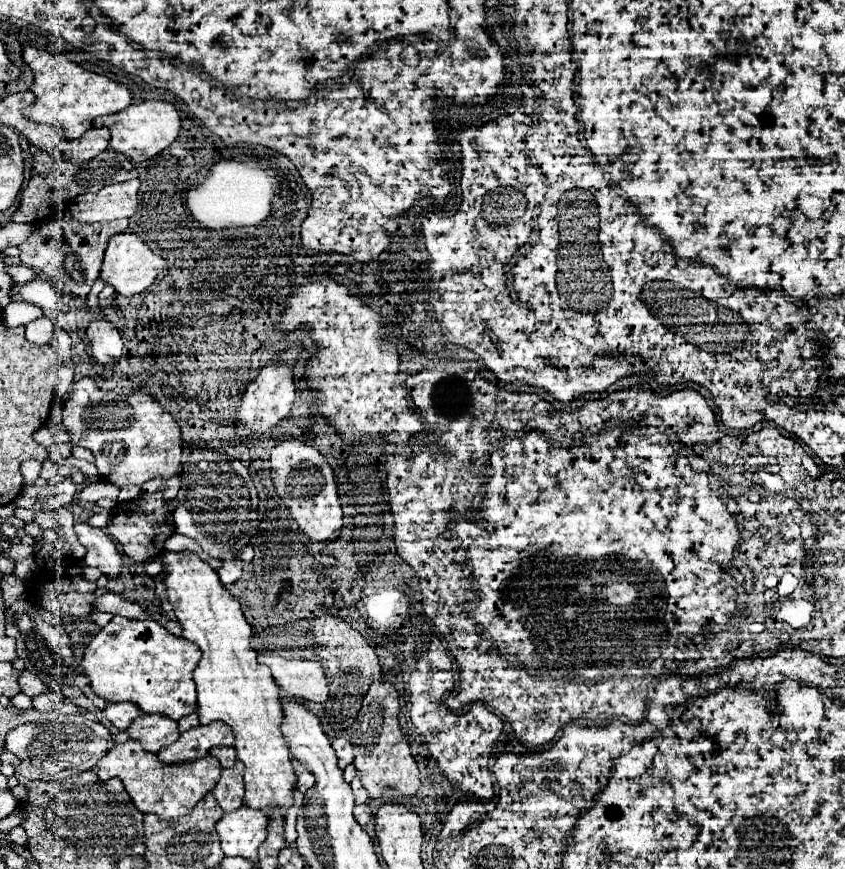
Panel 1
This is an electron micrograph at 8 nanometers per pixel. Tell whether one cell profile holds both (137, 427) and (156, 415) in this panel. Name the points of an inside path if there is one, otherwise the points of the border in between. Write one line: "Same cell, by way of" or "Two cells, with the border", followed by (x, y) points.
Same cell, by way of (145, 419)

